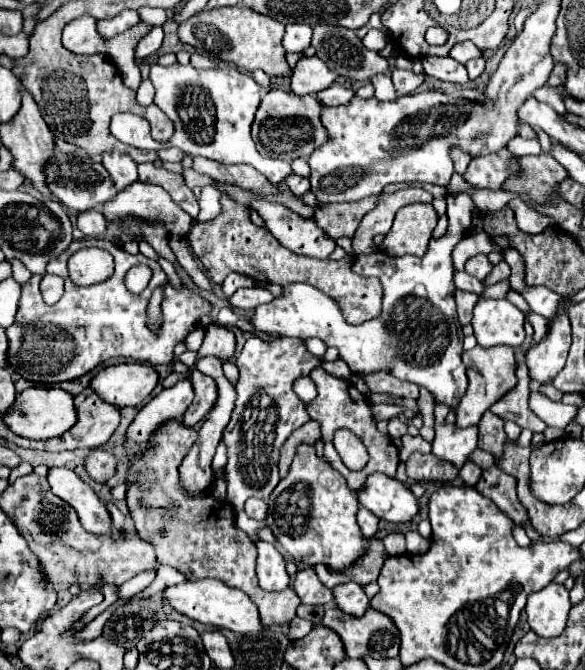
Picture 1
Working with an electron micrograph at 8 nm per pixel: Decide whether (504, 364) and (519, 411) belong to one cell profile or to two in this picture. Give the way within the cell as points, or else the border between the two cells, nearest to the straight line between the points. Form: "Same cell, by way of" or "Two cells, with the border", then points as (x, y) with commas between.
Two cells, with the border (490, 410), (501, 397), (504, 397), (511, 389), (517, 386), (518, 377), (516, 370), (519, 357)

